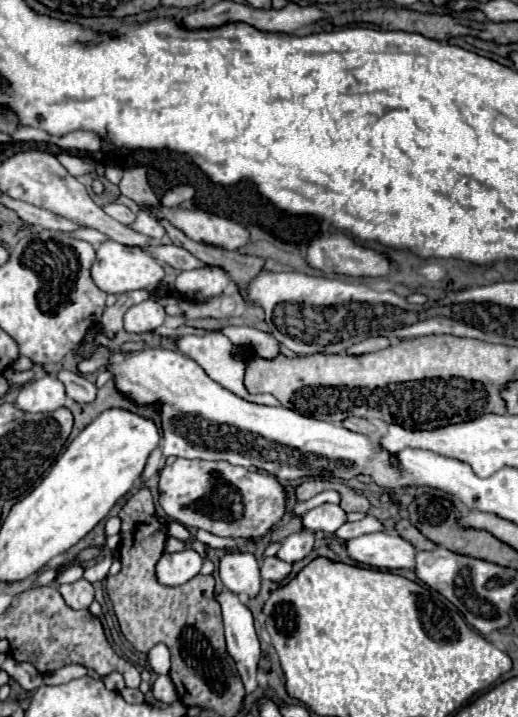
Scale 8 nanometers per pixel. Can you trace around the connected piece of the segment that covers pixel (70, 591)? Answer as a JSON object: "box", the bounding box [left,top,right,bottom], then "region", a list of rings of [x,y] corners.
{"box":[58,580,94,610],"region":[[[78,580],[74,584],[62,584],[58,586],[62,598],[66,600],[66,604],[74,610],[86,610],[90,606],[90,602],[94,600],[94,590],[92,584],[88,580]]]}

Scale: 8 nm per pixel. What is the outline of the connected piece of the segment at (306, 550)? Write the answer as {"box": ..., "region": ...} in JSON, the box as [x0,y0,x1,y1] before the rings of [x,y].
{"box":[276,532,314,564],"region":[[[296,532],[282,542],[276,556],[278,560],[292,564],[304,560],[312,552],[312,546],[314,546],[314,532]]]}

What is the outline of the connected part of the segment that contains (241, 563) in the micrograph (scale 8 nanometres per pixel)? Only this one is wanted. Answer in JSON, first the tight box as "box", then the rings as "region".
{"box":[220,552,260,598],"region":[[[228,552],[220,560],[220,578],[232,594],[254,598],[260,592],[260,566],[250,552]]]}

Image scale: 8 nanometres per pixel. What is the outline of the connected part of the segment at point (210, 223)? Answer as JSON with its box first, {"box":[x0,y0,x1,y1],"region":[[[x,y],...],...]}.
{"box":[154,206,250,250],"region":[[[162,206],[154,214],[170,220],[178,230],[182,230],[188,238],[196,242],[220,246],[226,250],[238,250],[246,246],[246,242],[250,240],[250,232],[242,224],[202,210],[182,210]]]}

